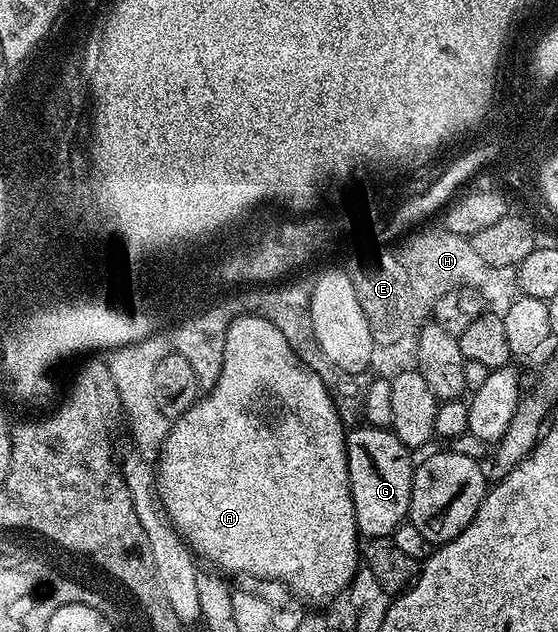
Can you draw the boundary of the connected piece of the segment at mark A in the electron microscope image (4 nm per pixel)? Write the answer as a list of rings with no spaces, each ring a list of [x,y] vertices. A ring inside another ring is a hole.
[[[240,315],[228,324],[225,334],[228,343],[227,367],[224,376],[218,378],[212,389],[205,391],[190,410],[171,421],[164,444],[161,446],[158,463],[155,465],[156,493],[168,516],[168,521],[180,533],[181,539],[192,549],[197,557],[205,556],[213,569],[232,576],[256,576],[257,581],[279,582],[289,589],[293,597],[312,604],[327,605],[340,592],[346,590],[355,577],[362,560],[362,537],[356,531],[354,502],[350,494],[350,474],[346,458],[346,425],[331,393],[321,377],[300,366],[300,360],[286,342],[285,335],[274,323],[252,315]]]

